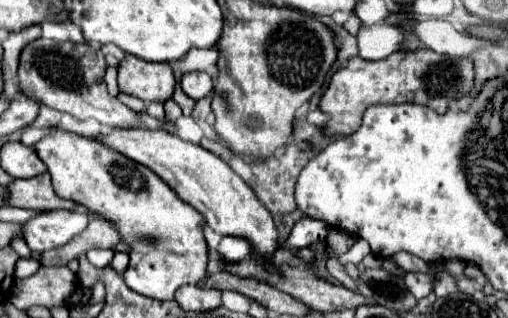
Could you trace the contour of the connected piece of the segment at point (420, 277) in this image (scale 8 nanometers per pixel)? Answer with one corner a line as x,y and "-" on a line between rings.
406,272
404,274
404,284
416,298
424,298
434,290
428,274
420,274
420,272

